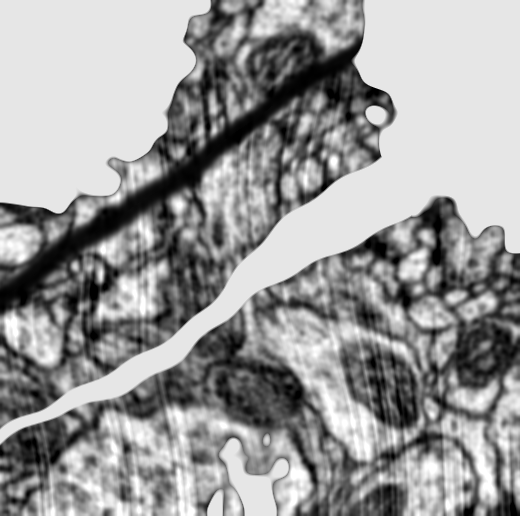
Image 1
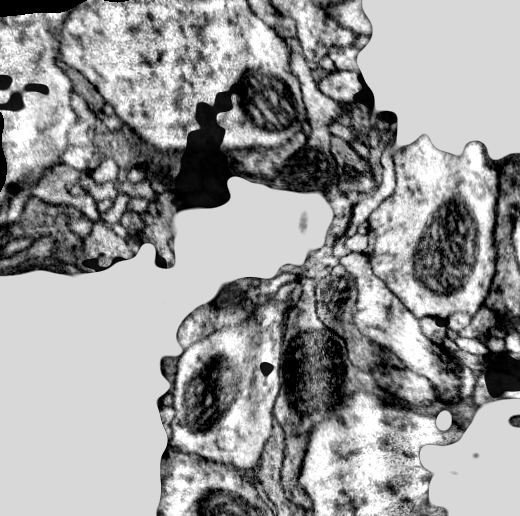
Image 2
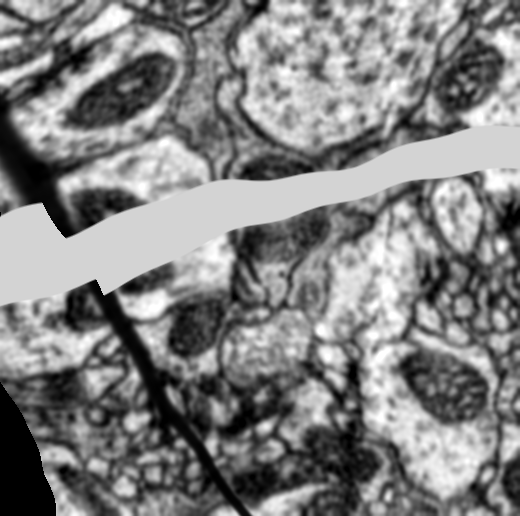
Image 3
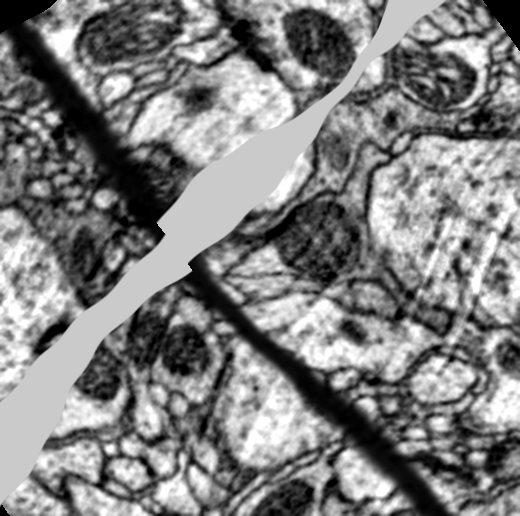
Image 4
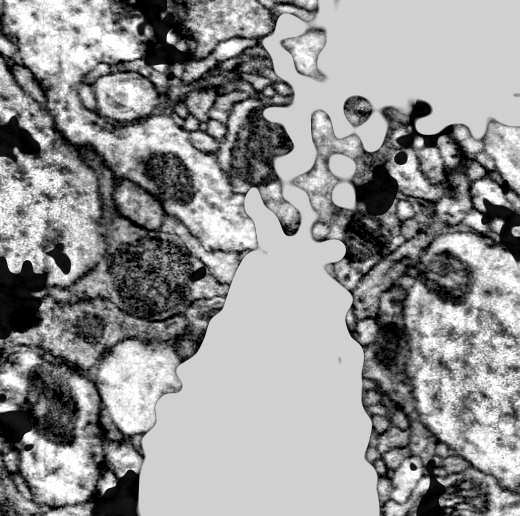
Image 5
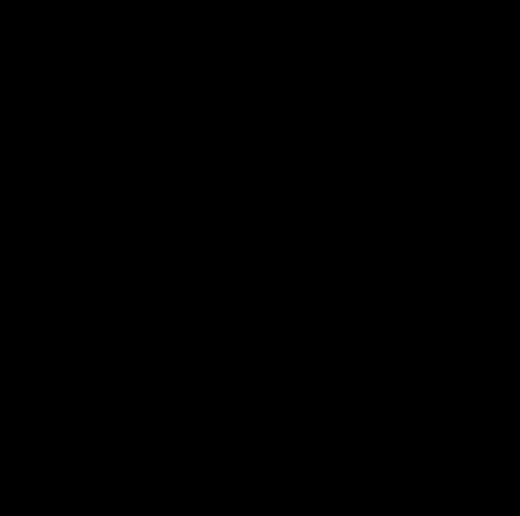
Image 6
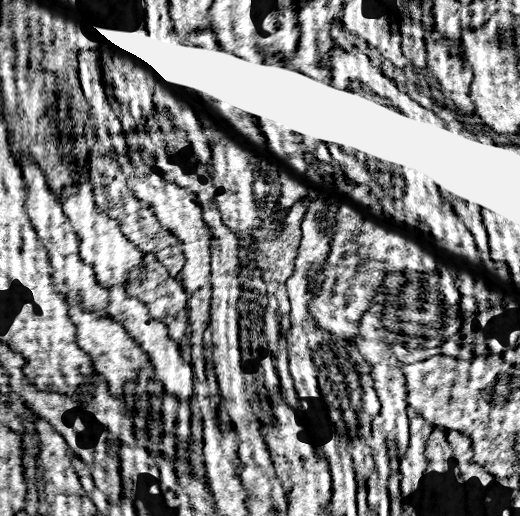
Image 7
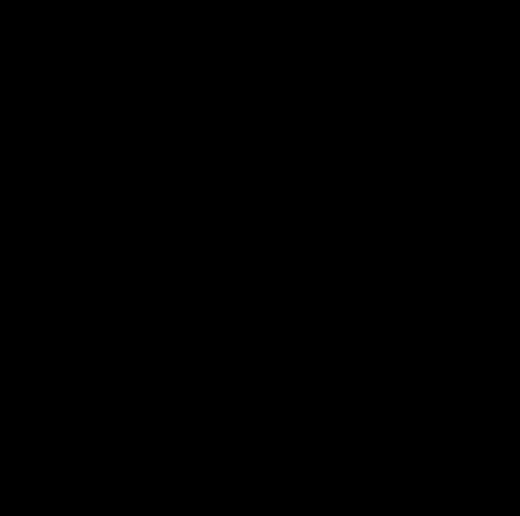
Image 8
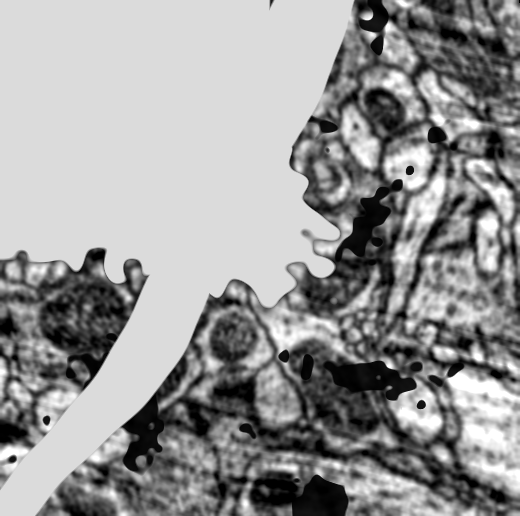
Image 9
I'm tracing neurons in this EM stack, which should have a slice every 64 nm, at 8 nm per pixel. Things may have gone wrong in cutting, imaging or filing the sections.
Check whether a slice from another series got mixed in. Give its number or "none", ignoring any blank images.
7

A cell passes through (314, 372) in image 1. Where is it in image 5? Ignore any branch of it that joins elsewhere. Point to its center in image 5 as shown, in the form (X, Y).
(145, 387)

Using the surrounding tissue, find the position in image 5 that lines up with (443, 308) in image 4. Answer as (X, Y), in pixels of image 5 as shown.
(77, 147)

